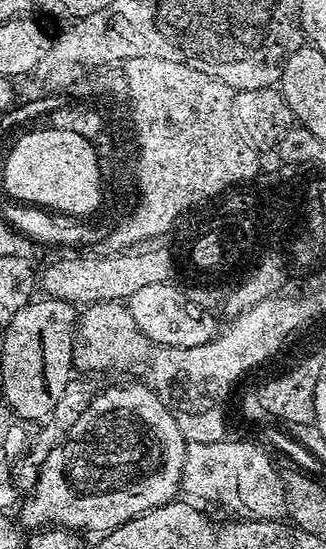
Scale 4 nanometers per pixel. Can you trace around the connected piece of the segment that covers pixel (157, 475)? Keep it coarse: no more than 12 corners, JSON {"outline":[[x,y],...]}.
{"outline":[[158,390],[98,392],[22,526],[106,533],[172,502],[187,444]]}

